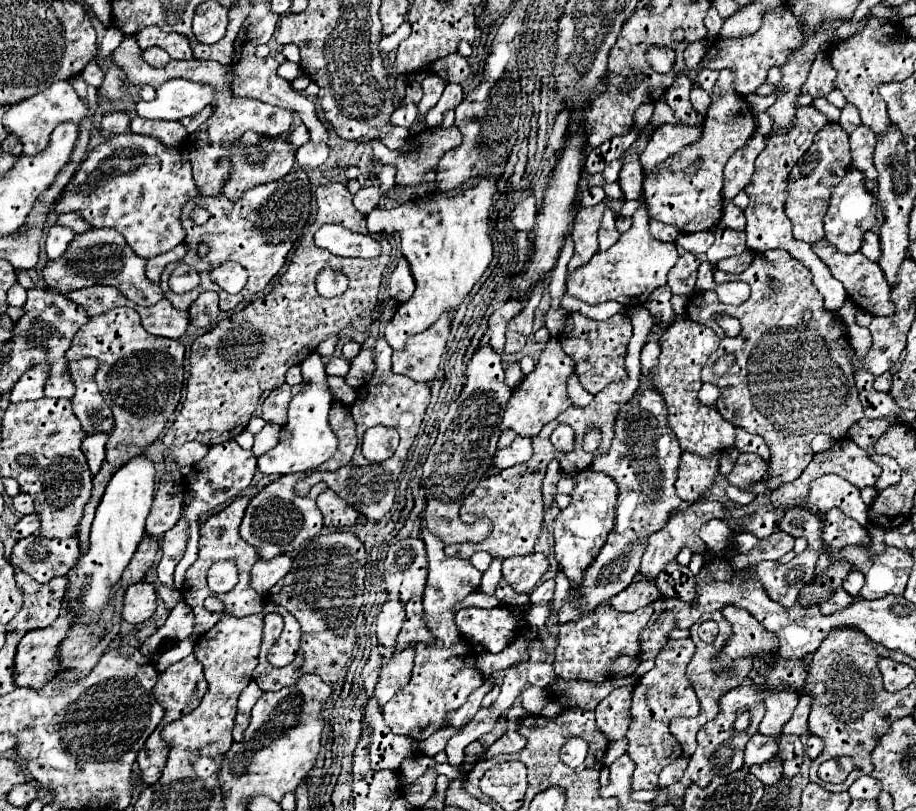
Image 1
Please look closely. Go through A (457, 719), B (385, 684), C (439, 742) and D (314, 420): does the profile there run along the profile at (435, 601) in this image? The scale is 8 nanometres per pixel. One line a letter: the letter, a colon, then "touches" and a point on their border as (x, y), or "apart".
A: touches (463, 703)
B: touches (408, 680)
C: touches (432, 734)
D: apart

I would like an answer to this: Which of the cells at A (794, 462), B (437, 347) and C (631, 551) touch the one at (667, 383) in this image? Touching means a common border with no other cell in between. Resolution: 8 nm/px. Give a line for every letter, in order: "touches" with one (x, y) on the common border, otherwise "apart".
A: touches (713, 351)
B: apart
C: touches (667, 418)

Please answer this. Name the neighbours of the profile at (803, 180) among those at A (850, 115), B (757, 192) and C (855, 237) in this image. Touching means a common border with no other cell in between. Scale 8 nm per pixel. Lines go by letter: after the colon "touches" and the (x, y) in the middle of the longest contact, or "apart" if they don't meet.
A: touches (842, 128)
B: touches (786, 188)
C: touches (829, 201)

